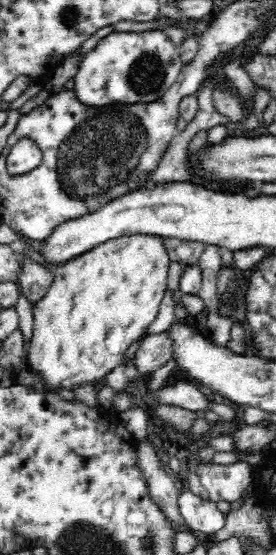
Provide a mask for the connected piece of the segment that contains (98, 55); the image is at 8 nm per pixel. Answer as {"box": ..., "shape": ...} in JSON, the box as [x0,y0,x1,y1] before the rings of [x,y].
{"box":[73,30,182,107],"shape":[[[161,30],[113,32],[100,39],[81,60],[73,77],[73,92],[83,106],[113,107],[118,104],[151,103],[161,99],[175,83],[182,65],[177,46]]]}

